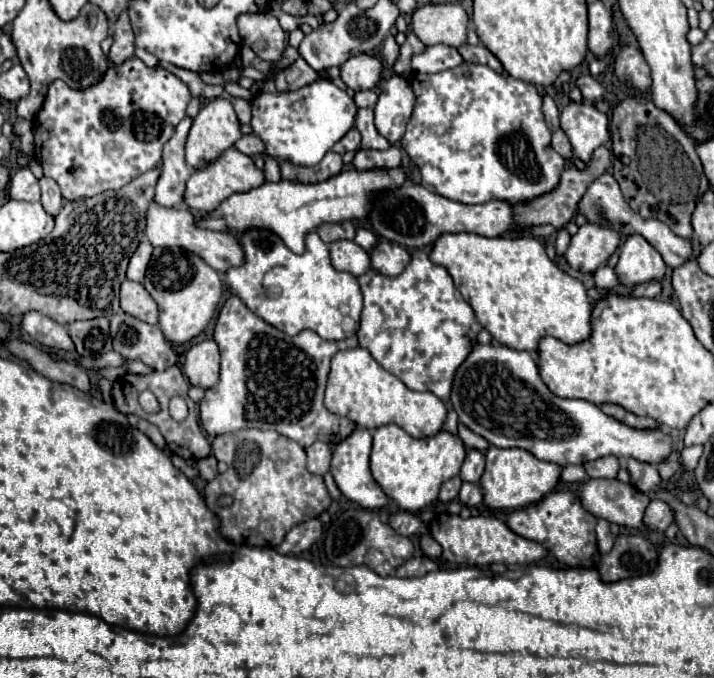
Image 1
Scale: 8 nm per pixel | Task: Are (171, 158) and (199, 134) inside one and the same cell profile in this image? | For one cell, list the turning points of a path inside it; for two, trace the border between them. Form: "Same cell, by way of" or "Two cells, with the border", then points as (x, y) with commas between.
Two cells, with the border (193, 120), (185, 144), (185, 160), (186, 163), (189, 166), (191, 166), (193, 170)

